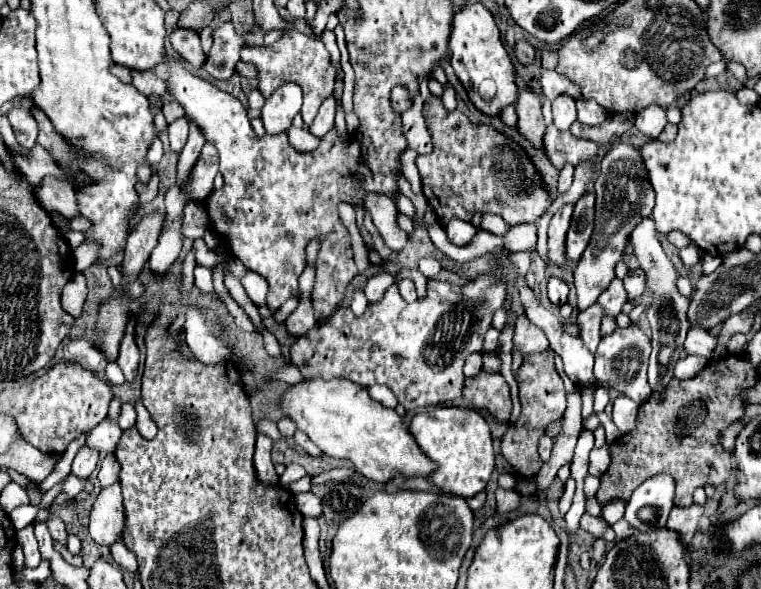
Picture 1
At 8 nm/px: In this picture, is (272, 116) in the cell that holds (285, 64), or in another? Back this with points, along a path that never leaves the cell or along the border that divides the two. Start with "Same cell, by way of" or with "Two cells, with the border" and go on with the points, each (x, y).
Two cells, with the border (266, 98), (270, 97), (271, 93), (276, 91), (283, 83), (298, 83), (303, 94), (300, 114)

